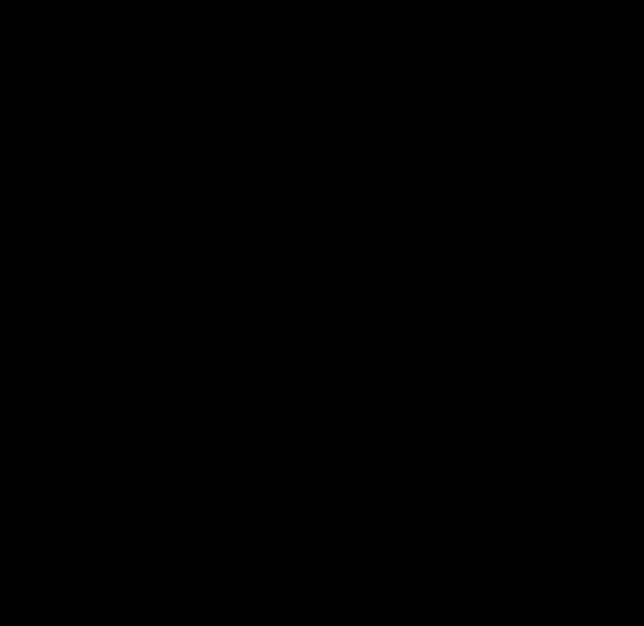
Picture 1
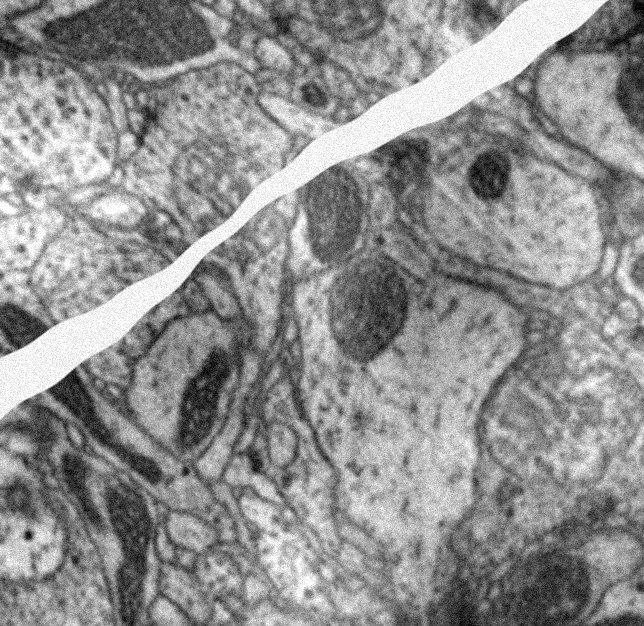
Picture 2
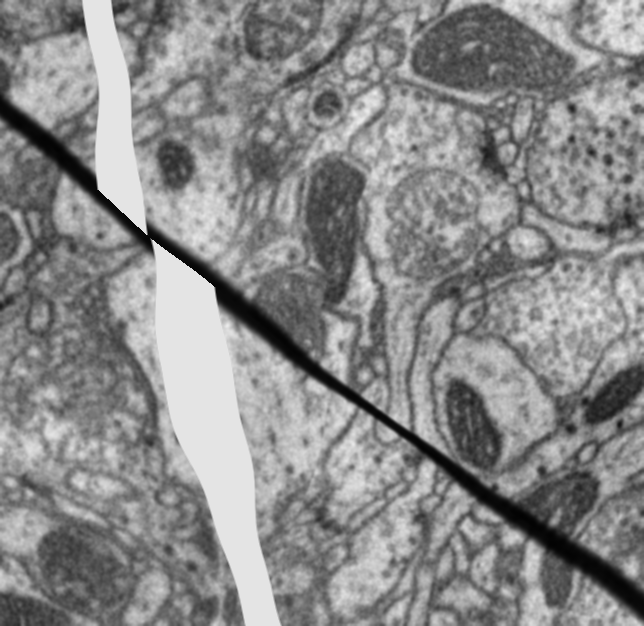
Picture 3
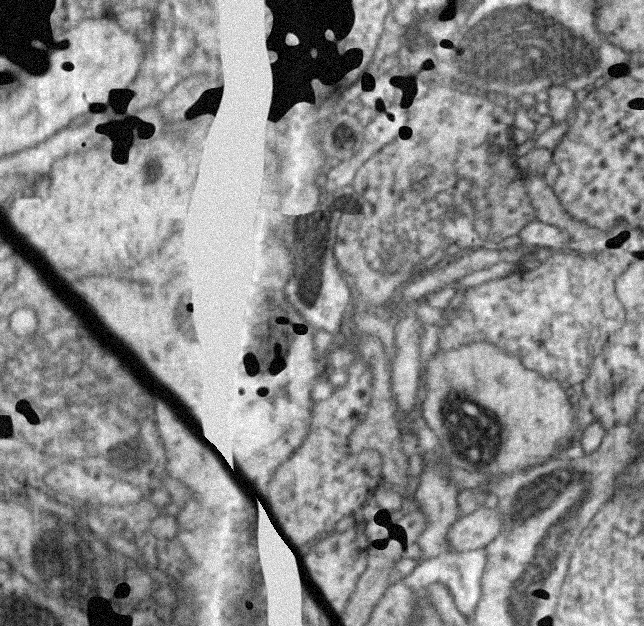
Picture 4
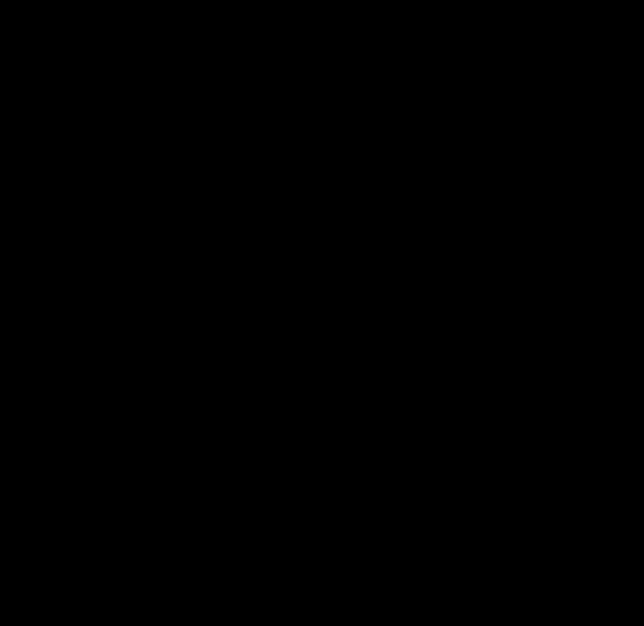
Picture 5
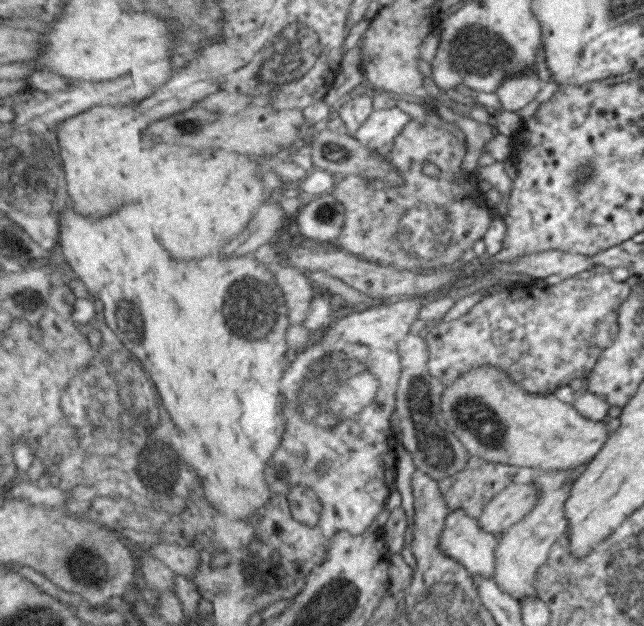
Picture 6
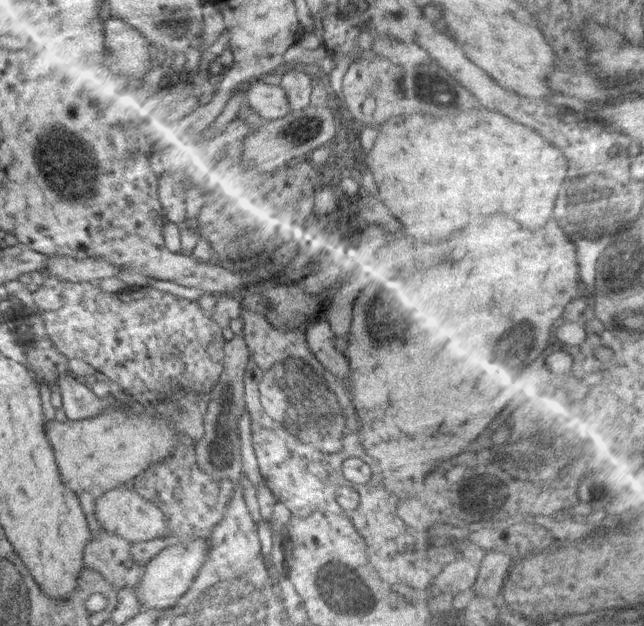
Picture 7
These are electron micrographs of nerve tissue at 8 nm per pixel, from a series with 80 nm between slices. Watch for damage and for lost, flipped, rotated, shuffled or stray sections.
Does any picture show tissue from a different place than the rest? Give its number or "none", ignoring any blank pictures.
none

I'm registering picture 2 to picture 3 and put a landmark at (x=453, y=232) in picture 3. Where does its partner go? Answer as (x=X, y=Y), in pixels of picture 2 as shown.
(x=206, y=207)

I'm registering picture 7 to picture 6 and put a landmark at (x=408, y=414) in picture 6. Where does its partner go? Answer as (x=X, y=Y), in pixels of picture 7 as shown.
(x=237, y=419)

